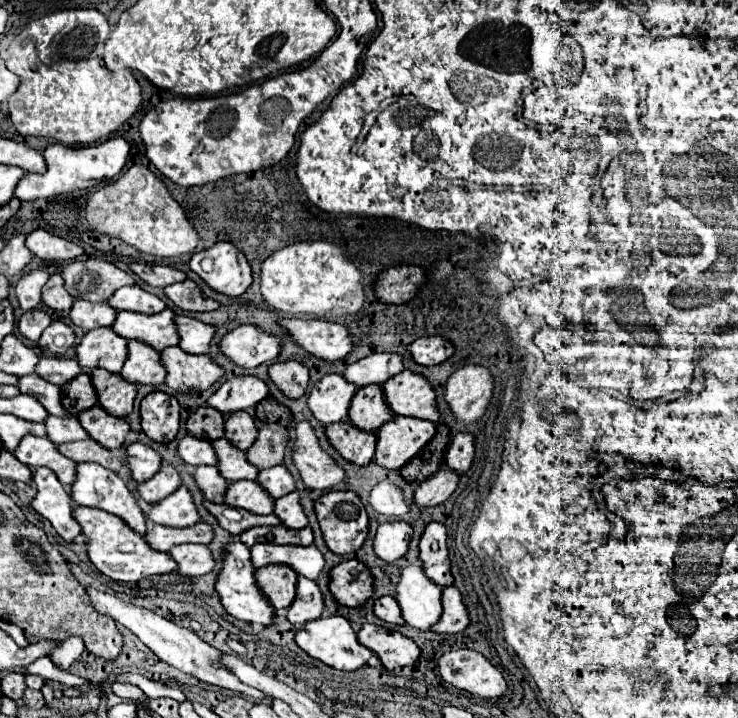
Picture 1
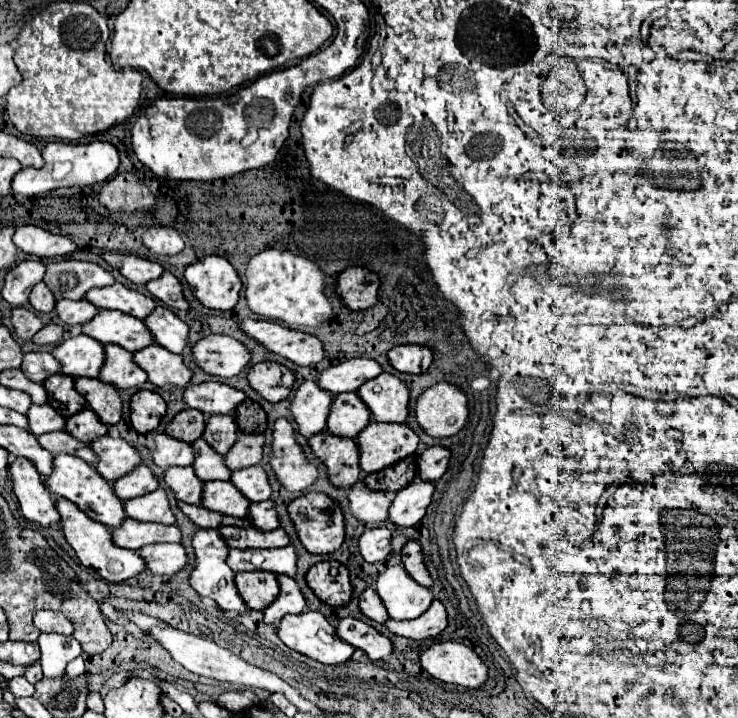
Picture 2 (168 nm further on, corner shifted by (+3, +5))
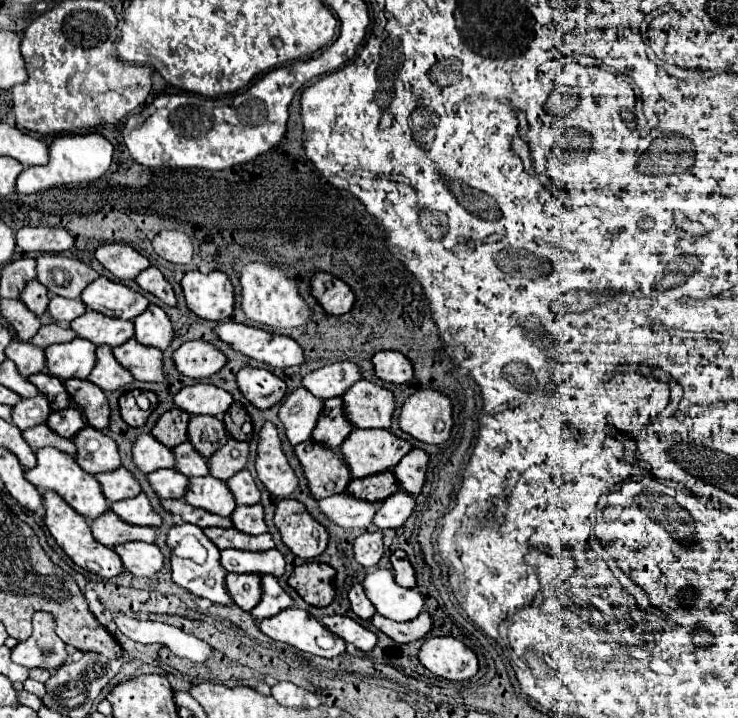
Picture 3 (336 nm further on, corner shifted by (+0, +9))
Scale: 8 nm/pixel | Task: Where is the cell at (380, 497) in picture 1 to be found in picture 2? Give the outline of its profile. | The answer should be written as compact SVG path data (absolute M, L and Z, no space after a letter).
M355 485L347 491L349 511L365 525L385 523L391 501L381 491L371 491L365 485Z

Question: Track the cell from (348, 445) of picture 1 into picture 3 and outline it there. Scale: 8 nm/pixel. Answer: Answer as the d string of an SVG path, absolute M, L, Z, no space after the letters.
M304 441L294 447L294 453L304 467L310 491L316 499L342 493L348 487L352 475L346 461L336 451L318 445L318 441Z

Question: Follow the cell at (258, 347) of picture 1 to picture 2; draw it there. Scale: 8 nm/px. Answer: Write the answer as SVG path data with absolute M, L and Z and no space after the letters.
M207 335L193 345L191 353L195 365L215 377L239 375L251 359L245 345L227 335Z

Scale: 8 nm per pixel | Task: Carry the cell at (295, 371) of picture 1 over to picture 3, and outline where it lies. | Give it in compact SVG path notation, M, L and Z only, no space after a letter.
M244 367L236 375L242 395L254 403L258 409L268 409L282 401L286 393L286 383L268 369Z

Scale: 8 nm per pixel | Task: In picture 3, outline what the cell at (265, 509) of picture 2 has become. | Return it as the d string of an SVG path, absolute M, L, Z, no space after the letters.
M260 503L256 505L238 505L230 517L234 521L234 527L248 533L248 535L260 535L266 533L268 527L264 523L264 507Z

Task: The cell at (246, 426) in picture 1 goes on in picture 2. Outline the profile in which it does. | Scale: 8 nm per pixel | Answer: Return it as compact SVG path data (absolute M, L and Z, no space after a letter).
M211 415L203 431L203 439L219 453L225 455L237 439L237 423L231 415Z

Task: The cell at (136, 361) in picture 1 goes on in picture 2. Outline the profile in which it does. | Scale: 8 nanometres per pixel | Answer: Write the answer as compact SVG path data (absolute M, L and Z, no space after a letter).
M105 345L105 363L99 373L99 381L113 385L115 389L131 389L143 385L147 375L133 363L133 353L119 345Z

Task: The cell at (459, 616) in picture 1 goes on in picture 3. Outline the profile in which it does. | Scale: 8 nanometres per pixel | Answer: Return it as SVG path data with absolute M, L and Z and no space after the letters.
M422 611L414 621L406 621L406 623L390 621L390 619L376 613L370 619L370 623L374 627L378 627L380 631L384 631L388 637L392 637L398 643L412 643L412 641L424 639L434 629L434 619L428 611Z

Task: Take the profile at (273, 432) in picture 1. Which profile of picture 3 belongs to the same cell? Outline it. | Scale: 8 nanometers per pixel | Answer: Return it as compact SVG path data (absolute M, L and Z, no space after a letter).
M230 437L230 441L208 459L210 475L228 481L234 473L238 473L246 467L248 453L250 453L250 447L246 441L238 441L238 439Z

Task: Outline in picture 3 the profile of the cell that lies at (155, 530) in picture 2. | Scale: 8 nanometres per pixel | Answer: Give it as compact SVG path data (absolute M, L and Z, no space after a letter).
M106 511L102 517L92 521L92 535L108 547L116 547L128 541L144 541L154 543L158 535L158 527L140 527L114 517L114 511Z

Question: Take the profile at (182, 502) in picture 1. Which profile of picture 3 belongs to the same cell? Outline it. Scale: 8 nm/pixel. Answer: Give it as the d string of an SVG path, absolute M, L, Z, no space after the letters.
M140 493L132 499L116 501L112 505L112 511L118 517L122 517L126 523L132 523L132 525L148 525L148 527L162 525L162 517L152 509L146 493Z

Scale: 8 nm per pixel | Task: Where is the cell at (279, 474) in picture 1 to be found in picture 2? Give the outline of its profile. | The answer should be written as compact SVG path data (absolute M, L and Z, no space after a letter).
M261 465L233 471L233 473L231 473L231 483L233 483L251 503L267 501L269 495L271 495L271 485L269 485L267 475L265 475L265 471L263 471Z

